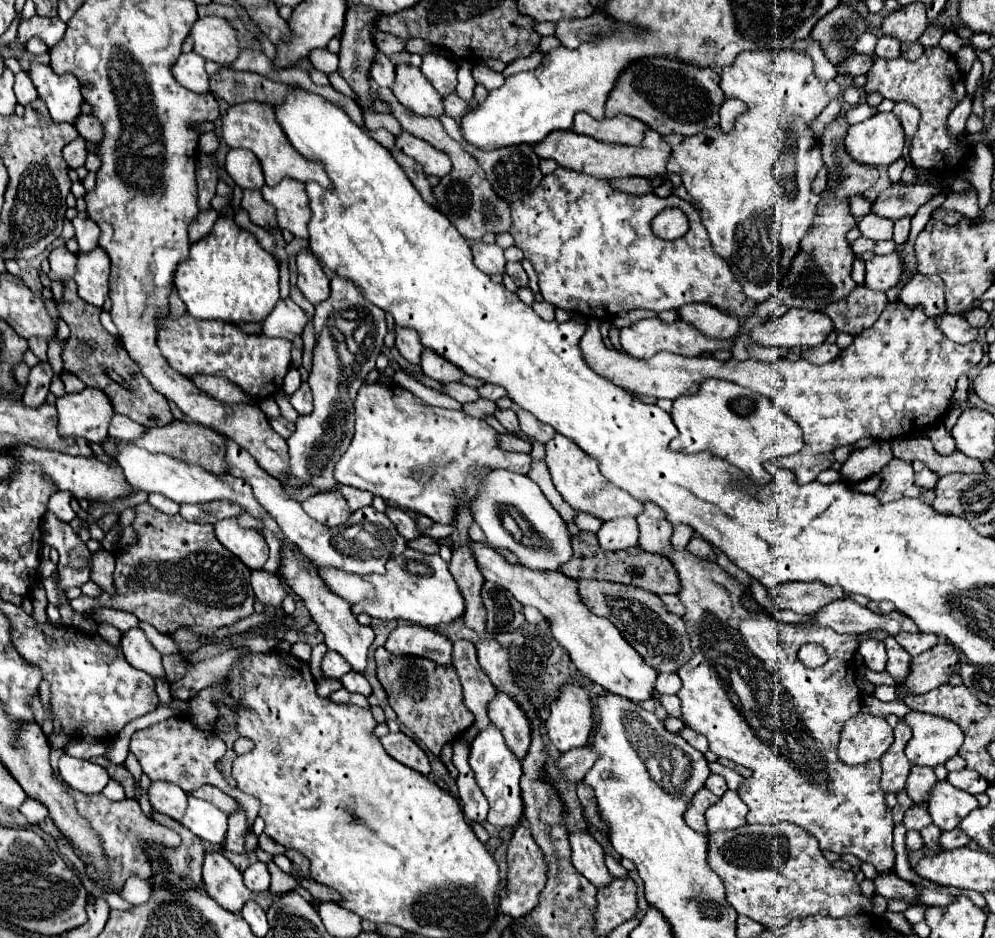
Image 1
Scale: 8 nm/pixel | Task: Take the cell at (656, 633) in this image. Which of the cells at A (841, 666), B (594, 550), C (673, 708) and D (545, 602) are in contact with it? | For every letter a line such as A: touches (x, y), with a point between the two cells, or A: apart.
A: touches (689, 644)
B: touches (620, 583)
C: apart
D: touches (614, 627)

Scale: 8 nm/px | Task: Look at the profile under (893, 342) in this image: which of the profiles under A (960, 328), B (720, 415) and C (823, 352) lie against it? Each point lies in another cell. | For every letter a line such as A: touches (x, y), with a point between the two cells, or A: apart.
A: touches (949, 337)
B: touches (756, 393)
C: touches (823, 363)

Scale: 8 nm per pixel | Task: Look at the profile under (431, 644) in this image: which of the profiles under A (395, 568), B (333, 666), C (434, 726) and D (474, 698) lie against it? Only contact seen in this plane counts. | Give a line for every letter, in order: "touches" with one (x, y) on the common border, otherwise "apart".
A: touches (420, 625)
B: apart
C: touches (416, 655)
D: touches (451, 653)

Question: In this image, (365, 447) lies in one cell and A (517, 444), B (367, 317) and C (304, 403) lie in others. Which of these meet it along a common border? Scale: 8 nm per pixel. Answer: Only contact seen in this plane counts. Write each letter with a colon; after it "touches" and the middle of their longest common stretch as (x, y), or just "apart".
A: touches (510, 450)
B: touches (352, 436)
C: apart

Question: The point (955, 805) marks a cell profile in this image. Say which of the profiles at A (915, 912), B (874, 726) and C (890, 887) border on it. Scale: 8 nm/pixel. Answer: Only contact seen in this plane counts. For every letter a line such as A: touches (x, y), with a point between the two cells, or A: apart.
A: apart
B: apart
C: apart

